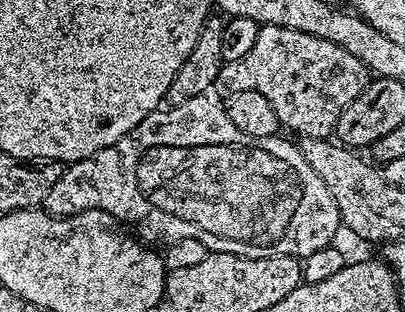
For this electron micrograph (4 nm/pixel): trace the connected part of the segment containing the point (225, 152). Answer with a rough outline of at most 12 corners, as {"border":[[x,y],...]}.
{"border":[[208,95],[67,164],[42,204],[148,245],[303,257],[338,205]]}

